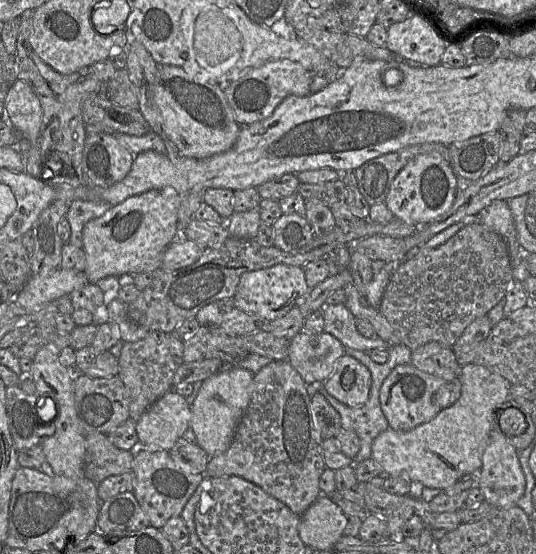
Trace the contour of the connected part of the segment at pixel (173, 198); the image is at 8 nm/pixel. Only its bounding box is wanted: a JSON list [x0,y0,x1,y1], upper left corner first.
[83,187,181,284]

